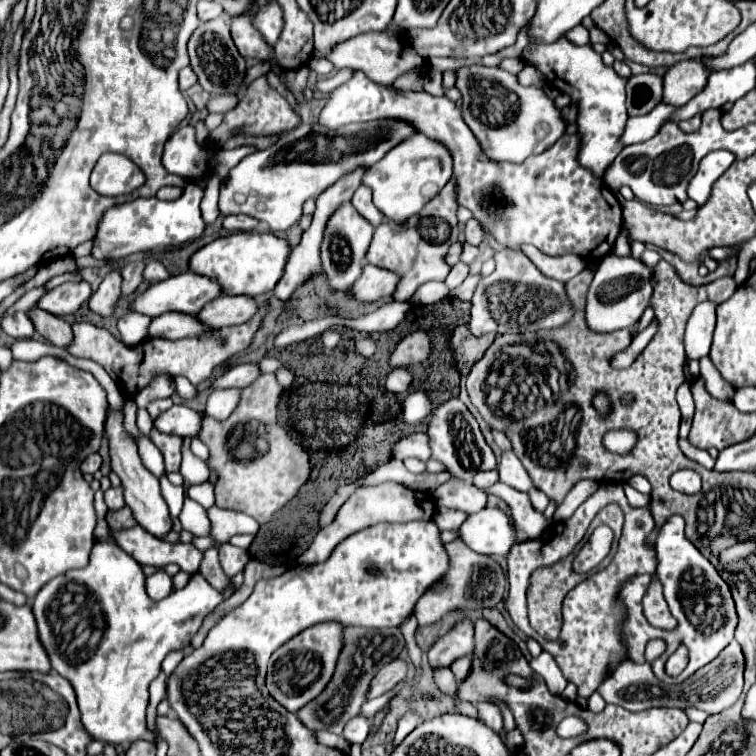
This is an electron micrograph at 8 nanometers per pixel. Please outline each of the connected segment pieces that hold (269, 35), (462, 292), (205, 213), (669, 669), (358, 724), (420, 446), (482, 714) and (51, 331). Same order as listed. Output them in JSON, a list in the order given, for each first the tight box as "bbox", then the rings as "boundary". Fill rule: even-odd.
[{"bbox":[254,5,282,45],"boundary":[[[268,5],[262,13],[258,13],[254,23],[258,25],[260,33],[264,33],[266,41],[274,45],[274,41],[278,39],[278,33],[282,31],[282,11],[278,9],[278,5]]]},{"bbox":[450,273,480,301],"boundary":[[[476,273],[476,275],[470,275],[460,287],[456,287],[456,289],[452,289],[450,291],[450,295],[452,297],[458,297],[458,299],[462,299],[462,301],[470,301],[472,299],[472,295],[474,295],[474,289],[478,287],[478,283],[480,283],[480,273]]]},{"bbox":[202,177,220,225],"boundary":[[[210,177],[208,181],[208,187],[204,189],[204,199],[202,199],[202,217],[204,217],[204,223],[206,225],[212,225],[220,211],[218,211],[218,191],[220,191],[220,181],[218,177]]]},{"bbox":[666,649,688,675],"boundary":[[[676,649],[666,661],[666,673],[668,675],[680,675],[686,665],[688,665],[688,651],[686,649]]]},{"bbox":[344,717,370,743],"boundary":[[[352,717],[352,721],[344,729],[344,737],[350,743],[364,743],[368,733],[370,733],[370,723],[362,717]]]},{"bbox":[394,433,430,461],"boundary":[[[412,433],[408,437],[402,437],[396,445],[394,445],[394,457],[396,459],[408,459],[408,457],[416,457],[422,461],[430,459],[430,441],[426,433]]]},{"bbox":[476,703,504,733],"boundary":[[[476,703],[476,709],[478,709],[478,717],[488,725],[492,727],[496,733],[500,733],[504,729],[502,725],[502,715],[498,713],[498,709],[490,703]]]},{"bbox":[30,309,74,347],"boundary":[[[34,309],[30,313],[30,319],[34,321],[36,331],[48,339],[56,347],[68,347],[74,341],[74,333],[68,321],[54,317],[52,313],[42,313],[42,309]]]}]

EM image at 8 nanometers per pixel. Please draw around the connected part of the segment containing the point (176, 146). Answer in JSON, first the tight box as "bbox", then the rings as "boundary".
{"bbox":[162,125,214,179],"boundary":[[[184,125],[166,143],[162,163],[174,175],[196,179],[214,169],[214,155],[212,155],[212,149],[204,151],[198,145],[194,127]]]}

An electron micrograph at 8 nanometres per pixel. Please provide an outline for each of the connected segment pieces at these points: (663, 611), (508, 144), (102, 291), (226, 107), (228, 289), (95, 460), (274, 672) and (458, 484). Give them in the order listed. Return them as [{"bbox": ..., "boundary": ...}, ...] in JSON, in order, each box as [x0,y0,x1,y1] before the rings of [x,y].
[{"bbox":[644,581,676,629],"boundary":[[[652,581],[650,589],[644,595],[644,615],[654,627],[660,627],[660,629],[676,627],[676,619],[668,611],[668,605],[662,595],[662,585],[658,581]]]},{"bbox":[456,65,566,163],"boundary":[[[474,65],[458,71],[456,87],[462,91],[462,117],[494,161],[524,163],[528,157],[550,149],[564,133],[566,123],[554,101],[538,87],[522,87],[516,75],[500,67]]]},{"bbox":[88,271,122,317],"boundary":[[[110,271],[106,279],[100,283],[98,291],[90,297],[88,301],[90,311],[94,311],[100,317],[112,317],[120,297],[120,283],[122,283],[120,271]]]},{"bbox":[206,95,238,113],"boundary":[[[218,95],[218,97],[212,97],[206,105],[206,109],[210,113],[226,113],[230,111],[234,105],[238,103],[238,95]]]},{"bbox":[190,233,292,295],"boundary":[[[234,233],[222,239],[208,243],[198,249],[190,259],[190,271],[206,277],[214,277],[226,295],[264,295],[276,287],[276,283],[284,275],[284,267],[288,263],[292,247],[284,237],[276,237],[274,233]]]},{"bbox":[80,453,102,473],"boundary":[[[94,453],[94,455],[88,455],[84,461],[82,461],[82,465],[80,465],[80,471],[82,473],[96,473],[98,469],[100,469],[100,465],[102,465],[102,457],[98,455],[98,453]]]},{"bbox":[266,621,344,713],"boundary":[[[336,621],[304,629],[302,633],[298,633],[298,637],[292,637],[270,657],[266,677],[266,687],[270,695],[274,695],[274,699],[280,705],[296,713],[326,689],[328,681],[334,675],[342,647],[344,647],[344,627]]]},{"bbox":[434,479,488,513],"boundary":[[[448,479],[442,483],[434,493],[434,501],[438,507],[450,507],[450,509],[462,509],[466,513],[478,513],[486,507],[488,493],[478,489],[474,483],[464,479]]]}]

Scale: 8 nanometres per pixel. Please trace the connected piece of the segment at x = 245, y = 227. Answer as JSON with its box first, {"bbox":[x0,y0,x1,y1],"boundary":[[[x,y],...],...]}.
{"bbox":[224,215,258,233],"boundary":[[[228,215],[224,219],[224,229],[234,233],[234,231],[254,231],[258,227],[258,221],[248,217],[248,215]]]}

